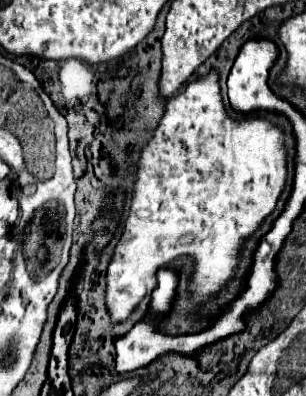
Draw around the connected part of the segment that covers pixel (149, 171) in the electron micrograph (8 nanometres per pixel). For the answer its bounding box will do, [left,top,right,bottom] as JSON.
[106,70,288,322]

